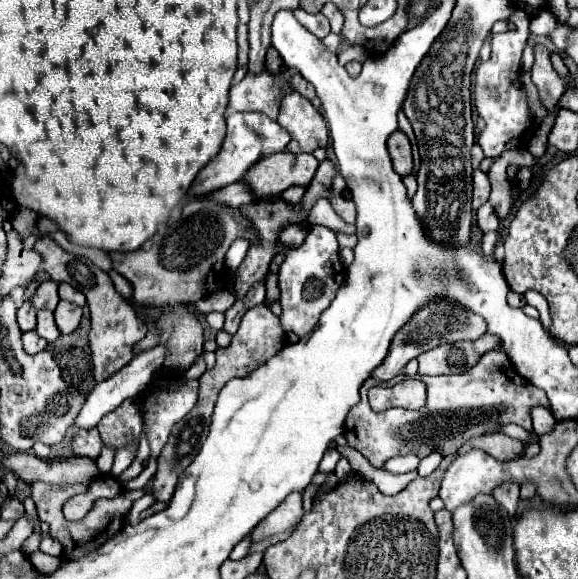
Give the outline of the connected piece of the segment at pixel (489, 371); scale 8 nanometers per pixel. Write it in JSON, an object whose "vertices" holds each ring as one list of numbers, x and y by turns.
{"vertices":[[503,350,487,352,471,370,463,374,418,375,418,379,427,384,427,404,421,410,389,408,383,412,373,412,367,402,367,390,369,386,385,386,386,382,369,378,363,384,361,402,347,414,345,438,351,448,359,450,371,462,371,466,383,468,389,458,409,452,415,452,419,458,425,458,431,452,449,456,455,454,467,440,495,432,509,422,531,430,531,408,549,408,545,392,517,374]]}

